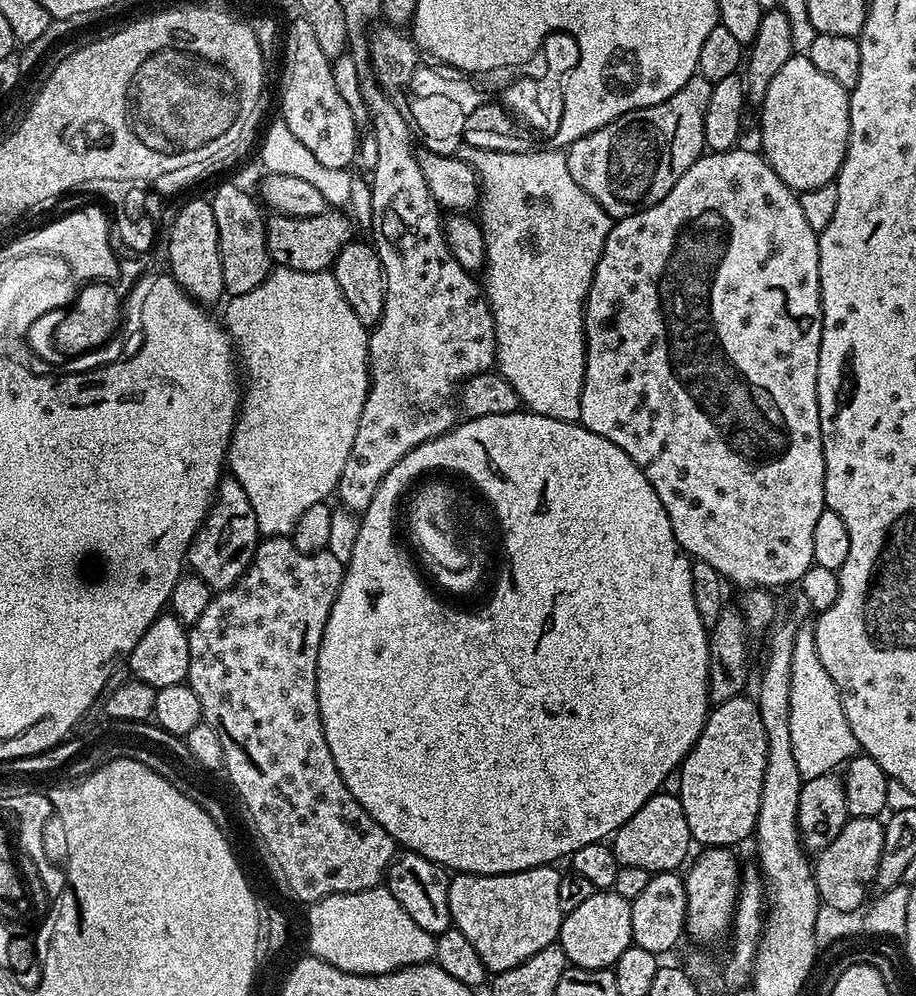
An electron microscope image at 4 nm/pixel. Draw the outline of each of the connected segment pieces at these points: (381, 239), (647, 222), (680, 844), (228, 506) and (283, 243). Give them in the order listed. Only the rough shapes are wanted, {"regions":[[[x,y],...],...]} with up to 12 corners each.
{"regions":[[[364,82],[384,309],[336,487],[456,427],[497,363],[481,281],[451,253],[409,117]],[[759,151],[611,225],[579,423],[772,590],[826,510],[818,233]],[[657,792],[611,837],[620,865],[677,871],[694,841]],[[230,474],[190,542],[187,567],[213,590],[240,581],[261,539]],[[343,211],[269,215],[273,265],[331,269],[354,236]]]}

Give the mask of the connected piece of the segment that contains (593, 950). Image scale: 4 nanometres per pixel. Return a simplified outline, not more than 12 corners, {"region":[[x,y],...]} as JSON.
{"region":[[597,890],[560,923],[569,965],[612,968],[633,947],[631,900]]}

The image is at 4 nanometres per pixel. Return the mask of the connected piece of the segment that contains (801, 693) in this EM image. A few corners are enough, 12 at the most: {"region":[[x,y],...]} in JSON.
{"region":[[811,623],[790,662],[790,743],[804,780],[860,752]]}

